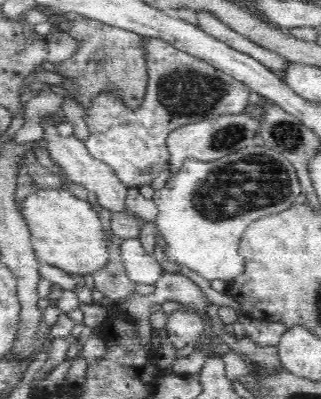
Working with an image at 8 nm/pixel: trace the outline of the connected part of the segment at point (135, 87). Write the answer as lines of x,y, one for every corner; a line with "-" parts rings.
78,16
67,33
71,35
72,40
76,40
76,50
68,58
54,62
55,66
51,66
51,70
55,70
55,74
62,77
59,83
59,94
63,94
63,102
71,100
85,102
85,100
93,100
95,96
103,91
109,91
117,99
123,101
123,104
129,110
138,109
145,98
149,80
147,61
144,60
144,50
142,48
144,36
84,16

